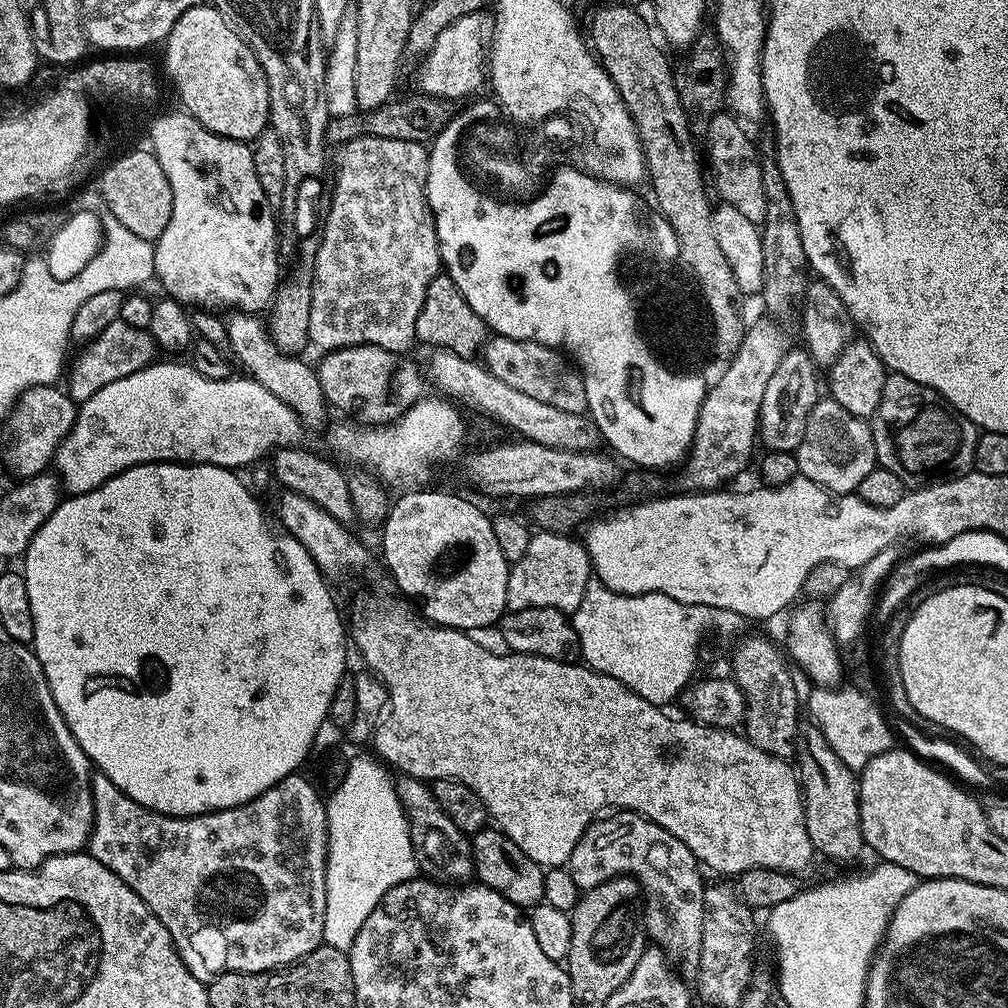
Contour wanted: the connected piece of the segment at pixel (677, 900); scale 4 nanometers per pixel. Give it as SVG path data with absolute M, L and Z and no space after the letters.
M620 810L588 825L574 846L566 867L570 878L574 878L581 890L593 888L616 876L632 876L640 883L644 898L647 939L661 952L670 954L685 973L695 973L699 969L706 880L700 877L701 865L686 842L678 842L670 830L645 816Z

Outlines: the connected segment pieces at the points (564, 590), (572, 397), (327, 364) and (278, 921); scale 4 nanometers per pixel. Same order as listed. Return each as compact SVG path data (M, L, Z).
M533 531L526 554L522 554L522 558L518 558L508 570L506 602L511 611L557 608L559 612L571 614L578 602L582 602L582 594L586 594L594 573L583 543L572 538L563 532Z
M492 334L484 341L482 363L490 370L490 374L494 374L494 378L499 378L506 382L506 386L519 390L521 394L526 394L537 402L546 402L546 406L566 410L566 414L583 416L587 413L588 403L583 375L563 351L542 346L538 342Z
M359 344L358 346L346 346L345 348L335 348L332 352L324 352L321 355L320 364L315 365L318 374L318 382L322 386L325 400L333 409L345 412L345 417L355 419L361 424L389 424L392 420L398 419L410 406L414 406L425 395L426 376L412 360L407 360L407 355L391 352L382 346L373 344Z
M102 774L93 775L92 801L94 802L94 818L92 819L92 832L88 835L87 851L102 866L106 866L142 902L146 902L149 910L166 926L182 962L194 974L194 978L205 982L220 976L224 972L271 972L279 970L289 964L301 960L306 954L310 954L315 948L324 943L324 919L326 918L326 868L328 867L328 809L325 797L316 793L316 788L301 774L293 774L282 778L270 790L258 794L250 802L233 808L223 808L220 812L207 812L201 816L163 816L161 812L152 812L146 806L134 802L110 778Z

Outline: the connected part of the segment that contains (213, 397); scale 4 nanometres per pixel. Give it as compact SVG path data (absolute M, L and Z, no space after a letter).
M151 362L136 373L127 374L124 378L110 382L109 385L98 390L88 401L81 403L77 407L74 426L68 431L63 442L57 446L54 461L55 475L60 477L60 483L65 493L89 492L98 486L102 486L102 482L106 482L110 478L122 474L126 469L133 468L139 464L191 462L194 464L213 464L219 468L240 470L243 464L252 464L259 456L266 455L265 457L267 457L269 454L275 453L277 448L291 448L303 441L300 439L303 438L304 432L306 433L306 428L300 422L300 415L294 410L290 410L290 406L286 406L286 402L282 402L282 398L274 398L274 394L270 394L270 390L266 390L266 386L262 386L257 380L251 379L244 374L233 374L226 380L206 378L206 374L198 374L198 370L188 362L184 362L184 364L158 363Z

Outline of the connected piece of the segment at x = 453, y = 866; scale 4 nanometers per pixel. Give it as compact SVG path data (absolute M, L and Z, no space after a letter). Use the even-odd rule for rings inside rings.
M400 774L395 777L394 783L408 819L408 833L416 855L417 869L427 879L438 880L449 886L471 881L474 869L472 841L469 833L458 830L458 826L454 826L450 814L446 814L446 810L442 810L442 806L438 806L438 802L432 797L431 787L425 781Z

